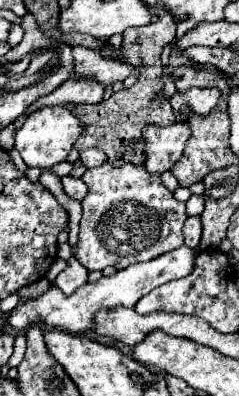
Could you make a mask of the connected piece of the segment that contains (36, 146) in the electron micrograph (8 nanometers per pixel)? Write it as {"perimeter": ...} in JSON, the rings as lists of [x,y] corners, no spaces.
{"perimeter":[[[44,107],[34,111],[22,125],[22,129],[16,133],[16,149],[20,151],[24,163],[28,167],[40,167],[50,169],[56,163],[66,161],[70,155],[76,139],[82,133],[80,121],[66,109],[66,107]]]}

